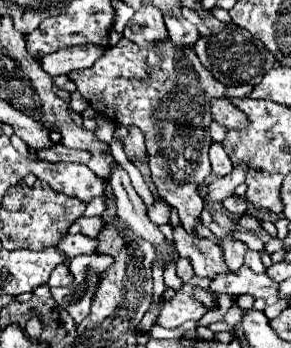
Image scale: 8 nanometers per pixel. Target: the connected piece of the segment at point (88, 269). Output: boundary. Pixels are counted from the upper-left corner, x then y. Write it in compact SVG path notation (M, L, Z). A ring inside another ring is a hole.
M79 255L73 257L69 263L69 269L73 273L73 283L67 287L55 287L53 299L69 311L69 315L79 321L83 321L91 307L91 297L95 297L95 285L99 285L99 273L103 269L109 269L115 265L113 257L107 255Z

